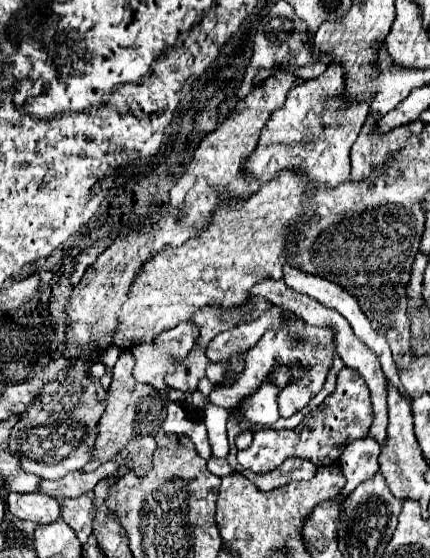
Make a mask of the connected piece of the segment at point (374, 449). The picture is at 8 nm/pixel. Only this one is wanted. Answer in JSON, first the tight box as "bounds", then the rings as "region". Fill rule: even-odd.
{"bounds":[339,435,381,495],"region":[[[369,435],[365,439],[357,439],[355,443],[349,443],[339,459],[343,475],[347,477],[347,483],[341,491],[341,495],[349,495],[361,481],[369,479],[379,471],[379,453],[381,445],[375,443]]]}

